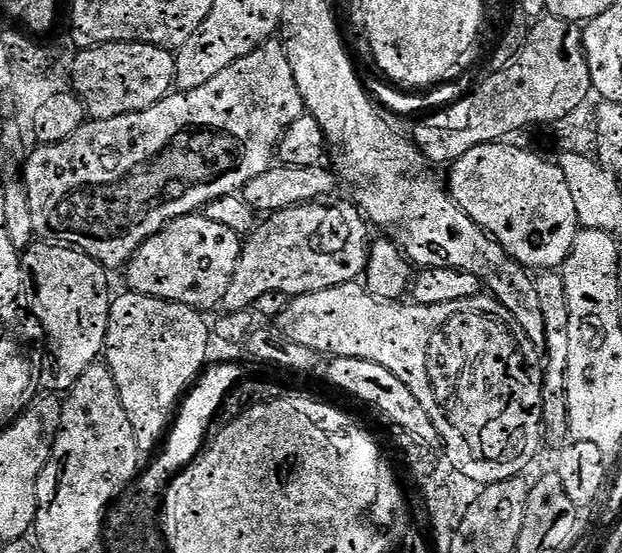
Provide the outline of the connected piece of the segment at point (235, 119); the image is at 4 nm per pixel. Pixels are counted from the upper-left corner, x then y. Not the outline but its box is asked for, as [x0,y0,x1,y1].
[20,41,304,269]

